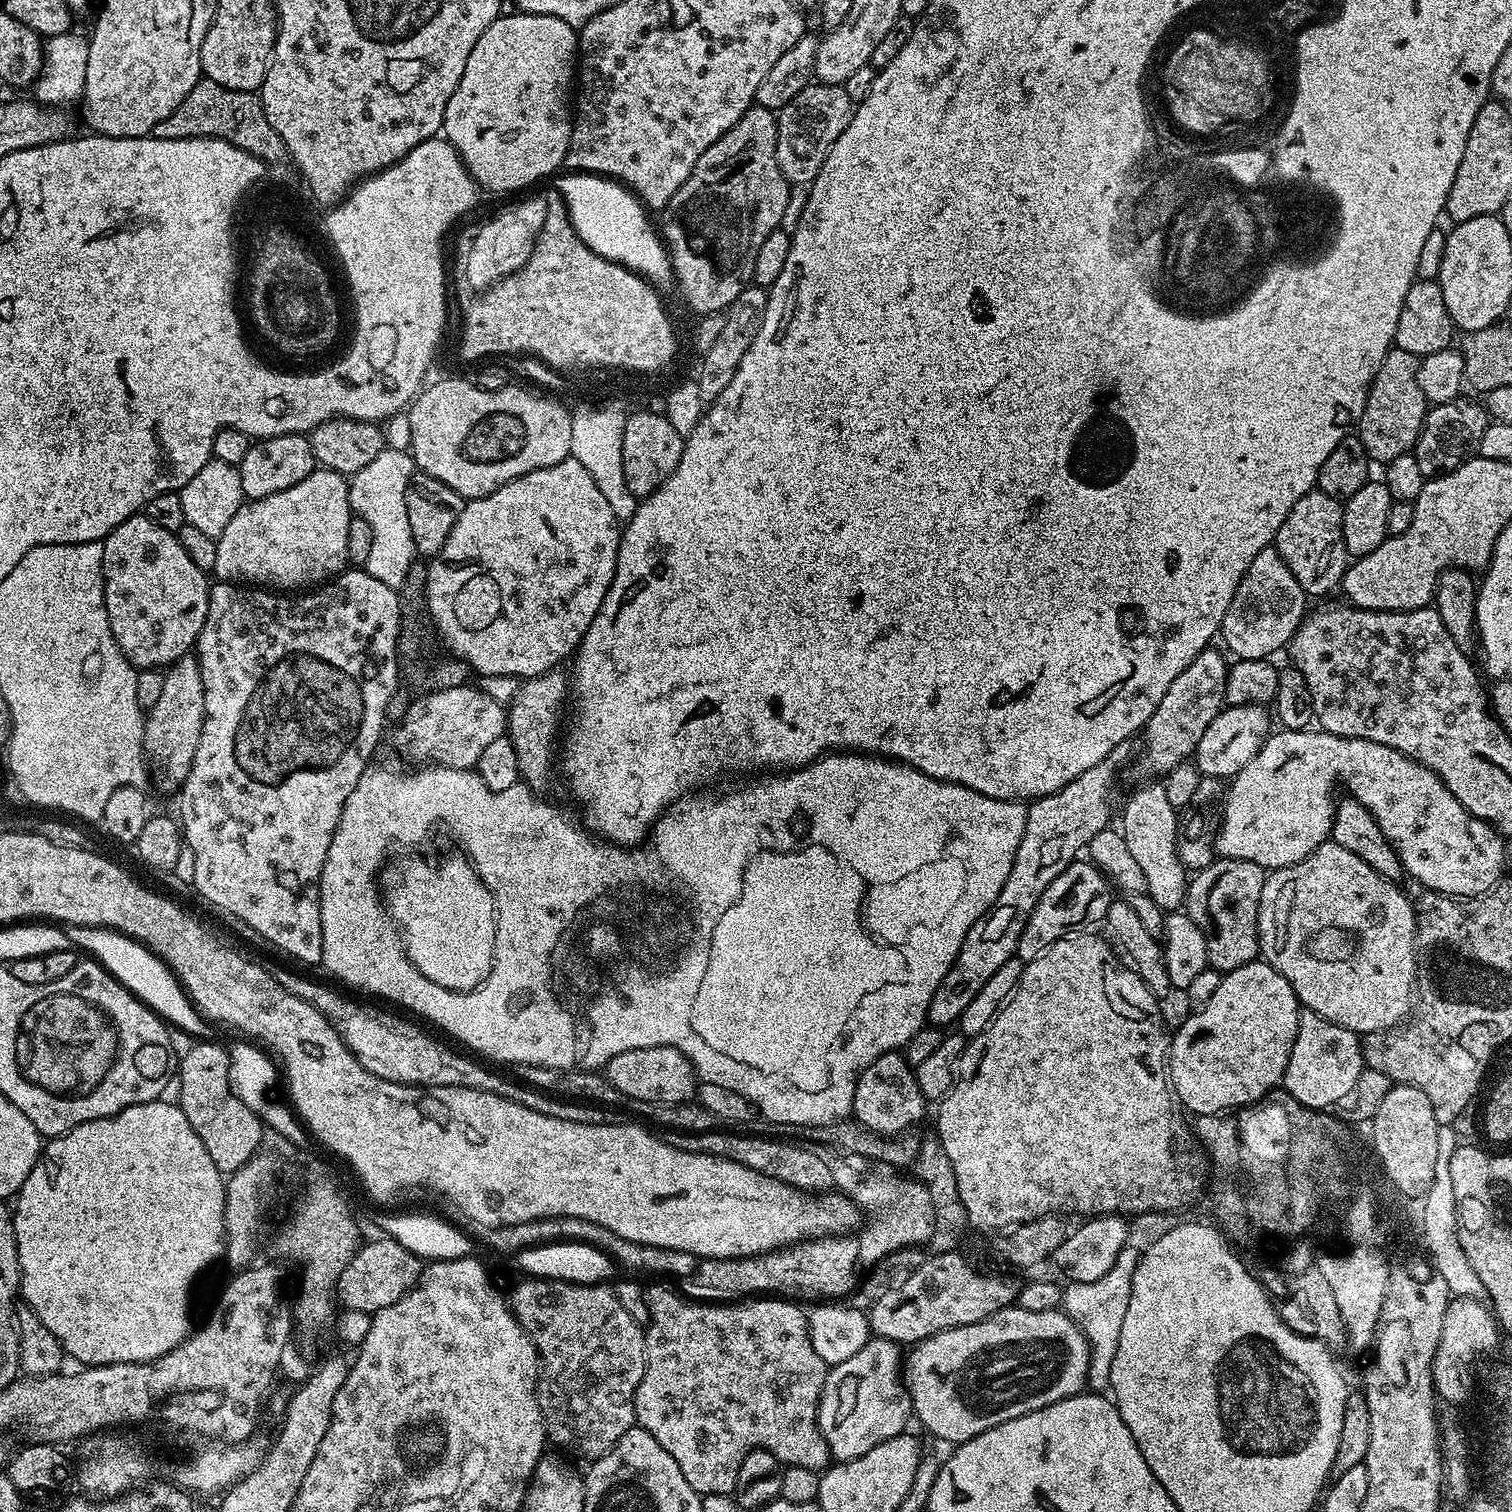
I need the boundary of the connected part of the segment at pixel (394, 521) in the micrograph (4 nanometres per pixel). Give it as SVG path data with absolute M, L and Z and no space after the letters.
M385 447L370 464L351 477L349 494L352 511L366 519L373 535L370 558L366 570L374 578L385 580L387 584L403 584L410 566L417 559L414 534L410 534L410 518L406 514L406 494L408 484L417 471L411 451Z

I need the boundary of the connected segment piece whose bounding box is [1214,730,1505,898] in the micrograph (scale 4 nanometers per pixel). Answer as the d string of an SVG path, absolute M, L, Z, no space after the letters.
M1313 730L1273 731L1261 749L1258 750L1258 754L1254 755L1254 758L1251 758L1250 762L1246 763L1246 766L1242 768L1240 773L1231 778L1222 797L1224 817L1220 820L1220 833L1215 833L1214 836L1217 853L1219 853L1223 859L1254 862L1266 870L1289 868L1298 862L1302 862L1319 844L1325 843L1332 835L1332 814L1334 811L1332 791L1335 790L1336 783L1340 783L1348 787L1347 795L1351 797L1351 799L1362 802L1362 806L1366 806L1366 810L1370 810L1370 814L1378 822L1382 834L1388 839L1390 846L1398 854L1400 864L1404 867L1405 873L1407 873L1409 877L1412 875L1418 883L1425 884L1423 887L1427 889L1427 891L1441 892L1443 896L1459 896L1463 898L1482 894L1500 883L1502 877L1505 875L1504 840L1495 828L1492 828L1486 822L1482 822L1478 817L1470 815L1462 806L1462 802L1458 802L1458 798L1454 798L1454 794L1450 794L1450 790L1446 790L1446 786L1440 781L1438 774L1434 774L1426 766L1414 762L1406 754L1402 754L1398 750L1390 750L1390 746L1382 746L1378 742L1366 742L1362 738L1335 736L1323 730L1312 731Z

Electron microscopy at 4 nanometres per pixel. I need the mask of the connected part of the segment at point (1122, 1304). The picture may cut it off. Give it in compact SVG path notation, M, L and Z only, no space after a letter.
M1127 1246L1121 1250L1113 1266L1094 1282L1069 1283L1062 1292L1062 1311L1074 1321L1088 1339L1090 1366L1088 1367L1087 1387L1092 1390L1104 1390L1110 1382L1110 1366L1114 1363L1114 1354L1118 1350L1118 1334L1122 1334L1120 1318L1126 1314L1130 1302L1130 1290L1134 1270L1138 1266L1142 1252L1138 1247Z

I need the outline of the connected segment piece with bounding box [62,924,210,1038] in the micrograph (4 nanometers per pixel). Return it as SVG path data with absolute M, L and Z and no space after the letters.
M66 924L63 925L62 929L73 947L88 951L85 953L88 953L97 963L103 965L124 988L131 990L165 1023L196 1036L192 1038L207 1037L204 1035L208 1032L209 1023L203 1018L199 1009L192 1004L187 991L176 979L176 975L171 968L159 956L149 951L144 944L130 936L125 936L124 933L106 927Z

